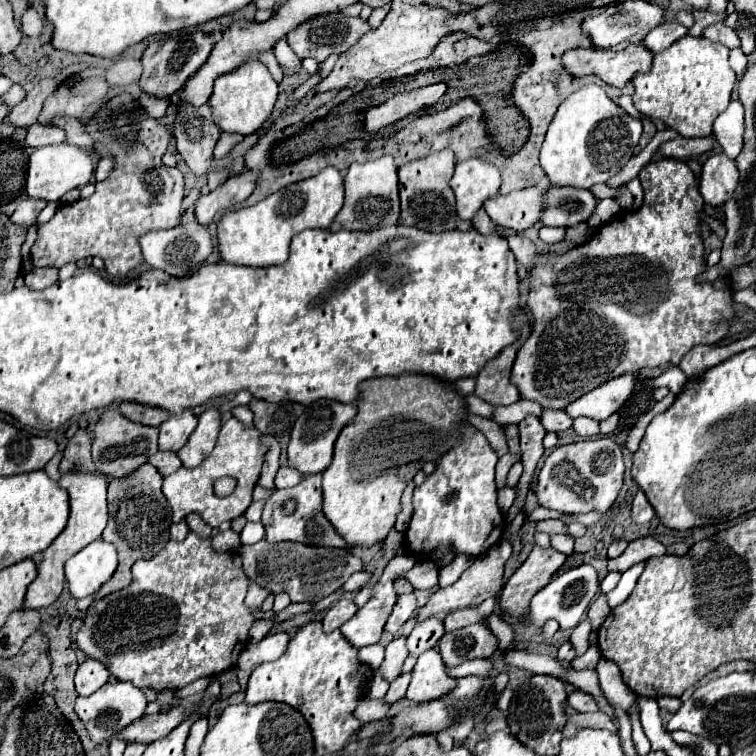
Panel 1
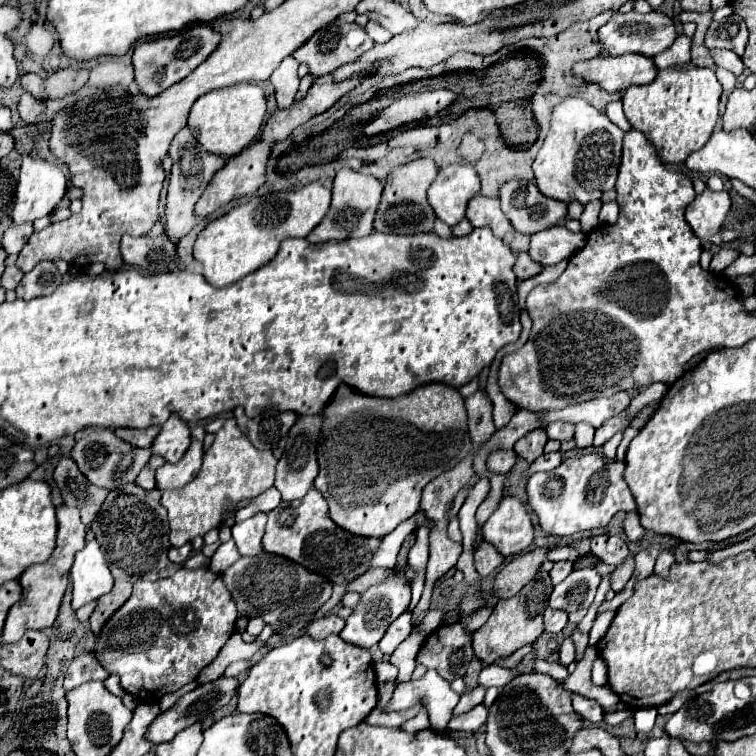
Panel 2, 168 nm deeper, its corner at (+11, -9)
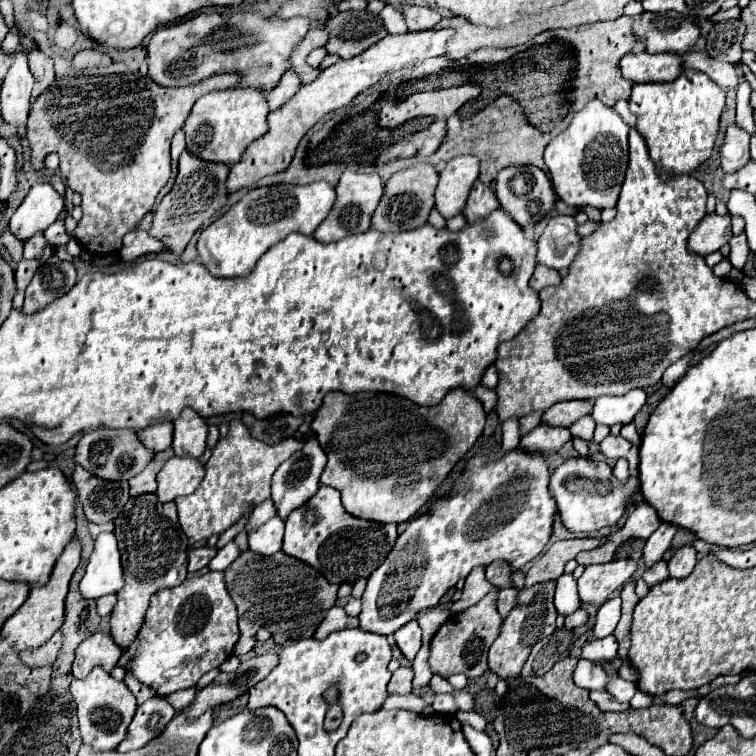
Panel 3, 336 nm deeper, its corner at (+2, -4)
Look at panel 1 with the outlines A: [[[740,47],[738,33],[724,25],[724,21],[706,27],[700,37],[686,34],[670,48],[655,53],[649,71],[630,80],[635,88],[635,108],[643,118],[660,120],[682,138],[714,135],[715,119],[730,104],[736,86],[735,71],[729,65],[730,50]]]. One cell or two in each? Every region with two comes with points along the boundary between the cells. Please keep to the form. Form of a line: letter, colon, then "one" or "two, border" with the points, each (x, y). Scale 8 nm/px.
A: two, border (701, 35), (712, 41), (717, 41), (729, 51)

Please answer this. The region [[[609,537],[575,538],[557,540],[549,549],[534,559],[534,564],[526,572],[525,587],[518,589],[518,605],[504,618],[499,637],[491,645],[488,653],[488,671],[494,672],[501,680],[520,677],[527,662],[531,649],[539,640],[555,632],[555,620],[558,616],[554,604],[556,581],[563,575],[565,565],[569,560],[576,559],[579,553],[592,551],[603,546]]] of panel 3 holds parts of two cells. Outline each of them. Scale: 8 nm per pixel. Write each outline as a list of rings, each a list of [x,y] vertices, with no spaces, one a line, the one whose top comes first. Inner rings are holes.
[[[609,537],[595,538],[575,538],[569,540],[557,540],[549,546],[549,549],[540,555],[538,559],[534,559],[534,564],[526,572],[525,587],[529,588],[535,584],[557,581],[561,575],[565,565],[569,560],[576,559],[579,553],[584,551],[592,551],[603,546]]]
[[[549,581],[518,589],[518,605],[504,618],[499,637],[488,653],[488,671],[494,672],[501,680],[520,677],[531,649],[539,640],[556,631],[558,613],[554,604],[555,586],[556,581]]]

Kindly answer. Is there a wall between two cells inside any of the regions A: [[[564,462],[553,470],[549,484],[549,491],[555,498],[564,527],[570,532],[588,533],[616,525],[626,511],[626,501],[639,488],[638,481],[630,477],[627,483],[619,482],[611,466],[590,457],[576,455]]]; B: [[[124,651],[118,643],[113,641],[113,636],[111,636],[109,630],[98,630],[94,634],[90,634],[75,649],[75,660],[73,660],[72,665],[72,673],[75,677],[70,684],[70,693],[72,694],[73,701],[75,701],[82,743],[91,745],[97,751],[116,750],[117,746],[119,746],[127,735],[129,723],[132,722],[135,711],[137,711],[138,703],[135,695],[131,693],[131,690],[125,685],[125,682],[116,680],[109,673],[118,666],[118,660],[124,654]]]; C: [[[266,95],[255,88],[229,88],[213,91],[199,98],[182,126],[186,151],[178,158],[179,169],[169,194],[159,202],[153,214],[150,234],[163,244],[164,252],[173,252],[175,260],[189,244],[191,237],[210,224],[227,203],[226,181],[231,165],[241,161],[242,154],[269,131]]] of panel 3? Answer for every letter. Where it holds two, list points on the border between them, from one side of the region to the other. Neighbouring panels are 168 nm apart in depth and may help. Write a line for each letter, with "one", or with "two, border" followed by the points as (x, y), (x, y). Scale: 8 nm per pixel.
A: one
B: two, border (108, 672), (102, 666), (97, 665), (86, 676), (74, 678)
C: two, border (186, 151), (206, 161), (225, 163), (229, 167)

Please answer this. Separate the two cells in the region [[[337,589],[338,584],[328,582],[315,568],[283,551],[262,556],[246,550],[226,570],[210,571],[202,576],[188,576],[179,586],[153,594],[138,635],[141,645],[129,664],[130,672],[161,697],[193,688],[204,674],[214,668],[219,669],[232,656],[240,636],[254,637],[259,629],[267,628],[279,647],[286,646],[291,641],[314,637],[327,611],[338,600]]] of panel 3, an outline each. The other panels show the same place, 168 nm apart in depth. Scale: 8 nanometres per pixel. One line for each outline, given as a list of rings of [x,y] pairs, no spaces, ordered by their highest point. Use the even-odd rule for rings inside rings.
[[[246,550],[222,570],[229,597],[237,607],[241,637],[254,637],[261,628],[267,628],[279,647],[291,641],[314,637],[327,611],[338,600],[338,584],[332,584],[309,564],[283,551],[262,556]]]
[[[210,571],[202,576],[186,578],[179,586],[159,590],[151,597],[143,627],[138,635],[141,645],[130,661],[130,672],[135,678],[149,686],[156,695],[167,697],[172,692],[193,688],[204,674],[218,668],[232,656],[239,640],[237,607],[229,597],[222,571]]]

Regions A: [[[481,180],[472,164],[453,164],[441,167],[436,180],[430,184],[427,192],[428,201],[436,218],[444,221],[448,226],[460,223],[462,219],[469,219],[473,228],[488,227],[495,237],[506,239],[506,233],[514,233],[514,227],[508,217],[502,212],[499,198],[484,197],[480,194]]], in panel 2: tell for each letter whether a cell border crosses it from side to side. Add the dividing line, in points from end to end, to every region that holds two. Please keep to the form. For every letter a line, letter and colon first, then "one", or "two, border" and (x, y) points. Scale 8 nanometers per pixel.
A: two, border (479, 194), (476, 194), (467, 203), (465, 208), (466, 217)

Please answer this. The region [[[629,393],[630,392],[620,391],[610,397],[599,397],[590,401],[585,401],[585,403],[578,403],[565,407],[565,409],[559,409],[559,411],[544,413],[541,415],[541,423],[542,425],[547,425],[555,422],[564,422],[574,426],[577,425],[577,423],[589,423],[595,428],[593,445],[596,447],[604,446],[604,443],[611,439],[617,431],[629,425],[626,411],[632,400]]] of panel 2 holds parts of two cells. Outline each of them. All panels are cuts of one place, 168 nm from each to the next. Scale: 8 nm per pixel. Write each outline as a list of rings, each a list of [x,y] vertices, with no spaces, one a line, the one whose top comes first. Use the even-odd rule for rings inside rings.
[[[620,391],[610,397],[599,397],[541,415],[542,425],[564,422],[572,425],[589,423],[601,427],[607,419],[619,415],[630,406],[630,392]]]
[[[624,410],[619,415],[607,419],[601,427],[595,428],[593,445],[596,447],[604,446],[604,443],[611,439],[613,435],[629,425],[627,411]]]

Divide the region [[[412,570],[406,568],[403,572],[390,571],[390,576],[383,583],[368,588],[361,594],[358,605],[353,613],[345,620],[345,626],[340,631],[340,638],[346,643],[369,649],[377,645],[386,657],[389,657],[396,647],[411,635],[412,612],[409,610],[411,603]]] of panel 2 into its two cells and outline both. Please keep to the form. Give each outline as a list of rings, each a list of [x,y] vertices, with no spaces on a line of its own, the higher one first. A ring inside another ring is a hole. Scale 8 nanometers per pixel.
[[[406,568],[403,572],[390,571],[390,576],[383,583],[368,588],[361,594],[358,605],[353,613],[345,620],[345,626],[340,631],[340,638],[346,643],[369,649],[377,645],[390,626],[400,614],[409,610],[411,603],[411,579],[412,570]]]
[[[406,610],[388,626],[385,635],[383,635],[377,644],[380,651],[384,653],[386,657],[389,657],[389,655],[396,650],[396,647],[398,647],[408,635],[411,635],[412,628],[414,628],[414,626],[412,626],[412,618],[412,612]]]

